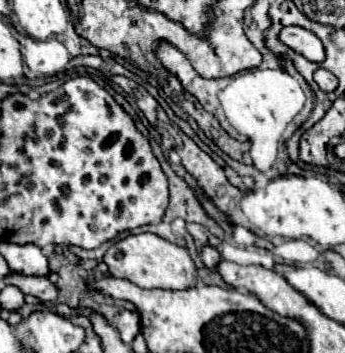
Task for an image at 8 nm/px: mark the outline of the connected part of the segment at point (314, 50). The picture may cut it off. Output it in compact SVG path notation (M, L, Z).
M286 27L280 33L280 41L286 43L290 49L294 49L296 53L304 55L308 61L320 63L326 57L324 45L322 41L308 29L300 29L300 27Z

